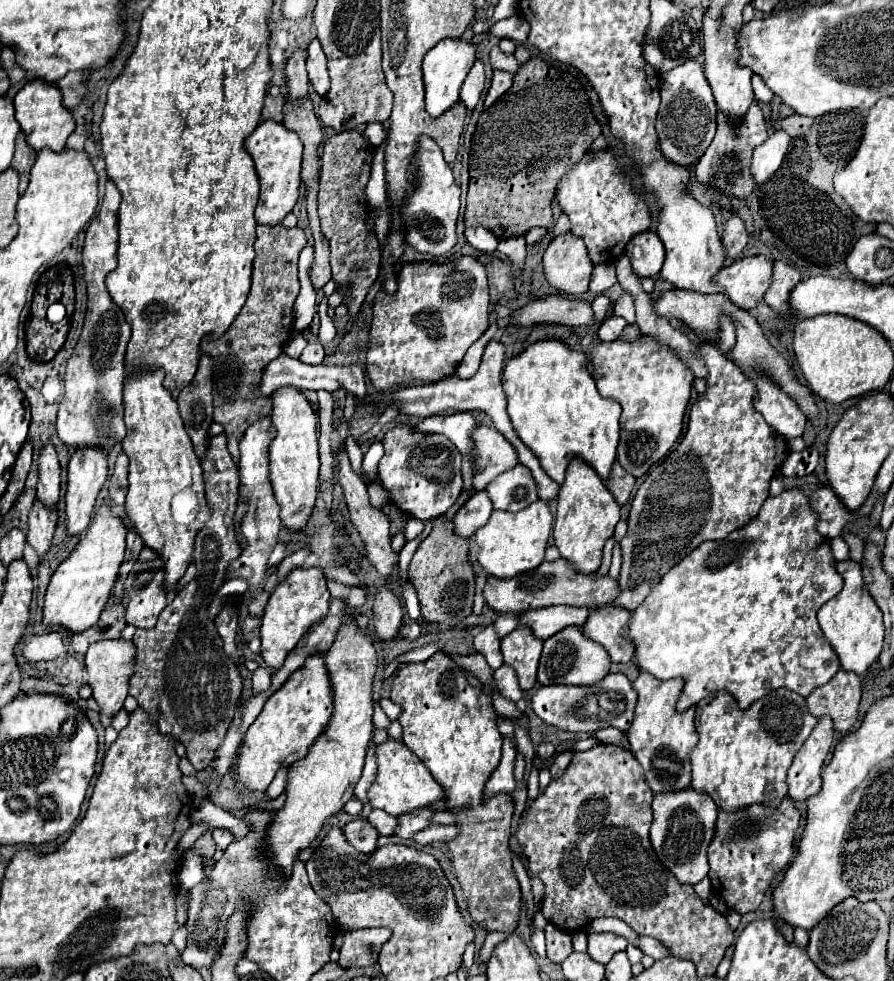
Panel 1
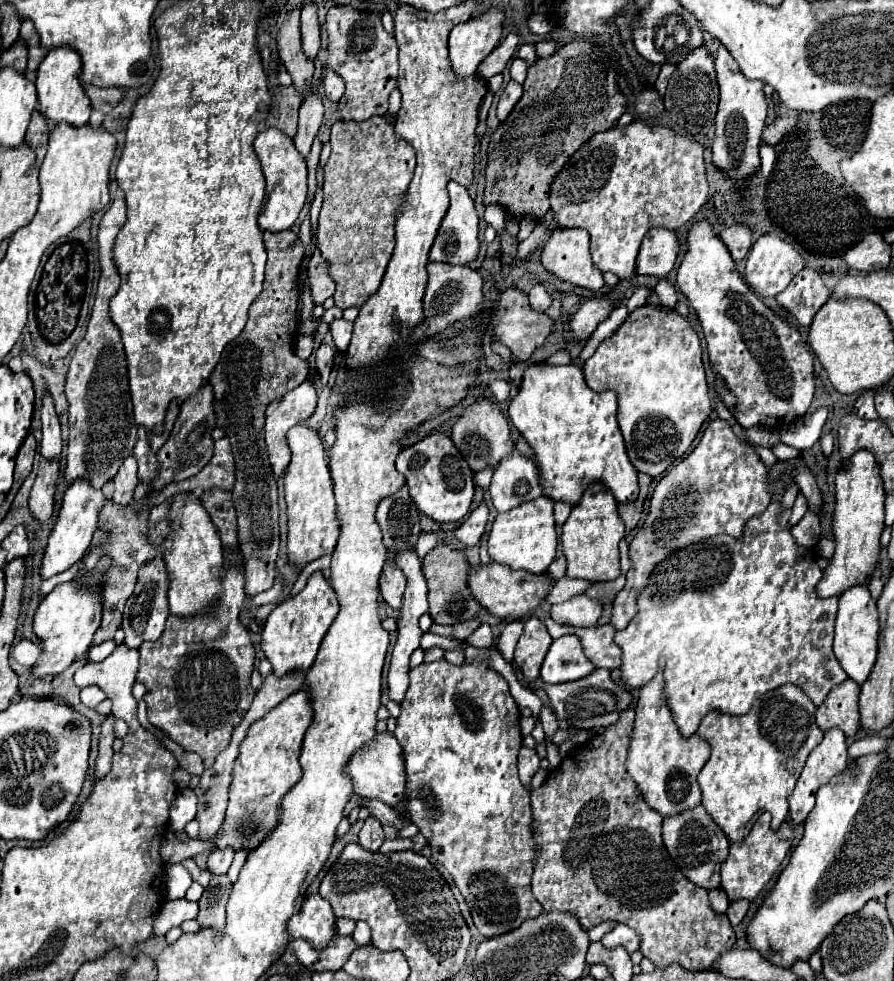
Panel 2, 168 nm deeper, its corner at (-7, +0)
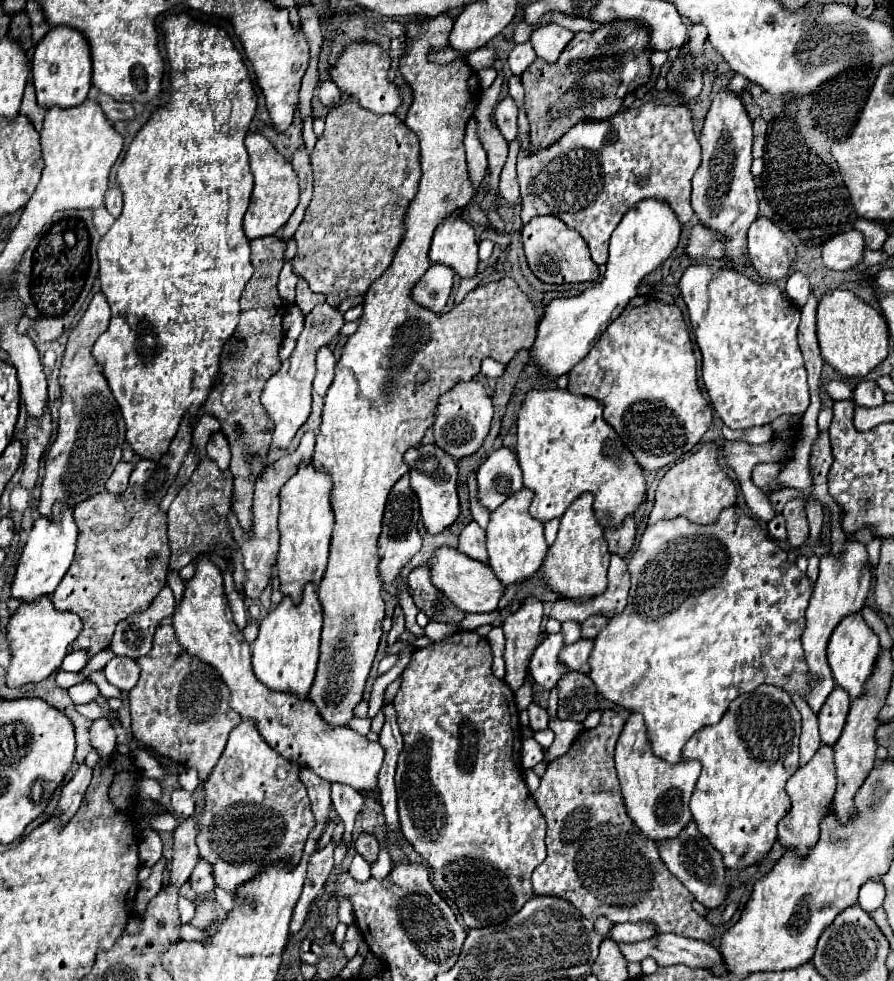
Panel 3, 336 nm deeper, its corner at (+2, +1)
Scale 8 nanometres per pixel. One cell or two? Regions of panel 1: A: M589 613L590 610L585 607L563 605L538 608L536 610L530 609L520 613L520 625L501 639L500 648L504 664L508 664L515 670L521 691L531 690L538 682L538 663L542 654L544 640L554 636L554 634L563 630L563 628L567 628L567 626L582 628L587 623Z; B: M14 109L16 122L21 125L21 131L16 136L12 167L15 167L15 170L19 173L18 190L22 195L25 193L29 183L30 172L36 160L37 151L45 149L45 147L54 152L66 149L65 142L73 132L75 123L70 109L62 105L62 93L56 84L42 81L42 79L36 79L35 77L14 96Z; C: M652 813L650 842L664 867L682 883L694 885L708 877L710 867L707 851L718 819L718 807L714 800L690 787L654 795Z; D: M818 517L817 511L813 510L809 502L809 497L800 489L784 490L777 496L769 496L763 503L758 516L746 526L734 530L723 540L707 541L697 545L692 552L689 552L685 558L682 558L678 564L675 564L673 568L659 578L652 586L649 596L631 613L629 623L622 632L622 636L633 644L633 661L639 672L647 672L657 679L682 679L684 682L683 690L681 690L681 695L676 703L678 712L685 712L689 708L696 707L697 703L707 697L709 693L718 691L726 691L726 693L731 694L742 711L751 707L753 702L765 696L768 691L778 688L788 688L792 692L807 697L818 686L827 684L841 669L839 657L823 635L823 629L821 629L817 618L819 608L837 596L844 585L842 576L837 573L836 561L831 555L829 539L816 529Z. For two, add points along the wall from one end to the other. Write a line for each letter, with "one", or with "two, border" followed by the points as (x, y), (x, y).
A: two, border (520, 625), (524, 624), (527, 626), (543, 641)
B: two, border (21, 130), (26, 142), (36, 151)
C: one
D: one

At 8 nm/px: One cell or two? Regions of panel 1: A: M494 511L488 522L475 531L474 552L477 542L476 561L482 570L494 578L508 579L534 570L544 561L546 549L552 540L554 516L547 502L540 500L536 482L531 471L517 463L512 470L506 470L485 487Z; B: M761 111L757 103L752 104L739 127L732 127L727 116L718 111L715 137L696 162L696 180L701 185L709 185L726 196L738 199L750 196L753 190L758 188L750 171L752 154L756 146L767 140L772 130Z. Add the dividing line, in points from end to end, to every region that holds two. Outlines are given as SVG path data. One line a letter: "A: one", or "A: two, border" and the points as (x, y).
A: two, border (539, 500), (536, 499), (519, 511), (494, 511)
B: one

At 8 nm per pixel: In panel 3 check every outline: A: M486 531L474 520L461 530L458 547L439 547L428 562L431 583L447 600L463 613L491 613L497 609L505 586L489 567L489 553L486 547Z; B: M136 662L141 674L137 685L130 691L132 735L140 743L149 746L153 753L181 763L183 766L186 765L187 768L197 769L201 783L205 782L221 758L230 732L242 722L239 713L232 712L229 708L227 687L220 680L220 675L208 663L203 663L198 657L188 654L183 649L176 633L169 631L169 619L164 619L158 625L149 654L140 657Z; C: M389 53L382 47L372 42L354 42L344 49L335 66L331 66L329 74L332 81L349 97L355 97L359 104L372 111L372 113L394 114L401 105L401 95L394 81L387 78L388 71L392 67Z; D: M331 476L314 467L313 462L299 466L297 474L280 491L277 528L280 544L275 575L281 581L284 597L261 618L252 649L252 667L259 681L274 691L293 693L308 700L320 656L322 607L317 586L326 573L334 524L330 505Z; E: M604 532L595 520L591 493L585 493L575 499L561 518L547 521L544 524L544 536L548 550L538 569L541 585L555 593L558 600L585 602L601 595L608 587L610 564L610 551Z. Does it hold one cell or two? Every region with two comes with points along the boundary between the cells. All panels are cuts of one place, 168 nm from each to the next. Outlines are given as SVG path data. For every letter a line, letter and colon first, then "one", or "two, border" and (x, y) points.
A: two, border (455, 548), (471, 557), (487, 564)
B: one
C: one
D: two, border (316, 587), (308, 583), (303, 588), (301, 600), (297, 604), (284, 596)
E: two, border (560, 518), (554, 541), (548, 546)

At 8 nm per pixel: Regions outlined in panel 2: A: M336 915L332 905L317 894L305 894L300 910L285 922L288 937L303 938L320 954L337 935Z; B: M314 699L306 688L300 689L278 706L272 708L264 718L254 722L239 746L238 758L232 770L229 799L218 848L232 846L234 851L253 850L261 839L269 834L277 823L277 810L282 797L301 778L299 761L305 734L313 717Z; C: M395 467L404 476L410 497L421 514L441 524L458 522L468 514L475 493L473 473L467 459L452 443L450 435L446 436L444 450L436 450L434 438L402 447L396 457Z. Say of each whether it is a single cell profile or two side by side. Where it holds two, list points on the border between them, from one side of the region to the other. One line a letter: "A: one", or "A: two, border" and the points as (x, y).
A: one
B: one
C: one

